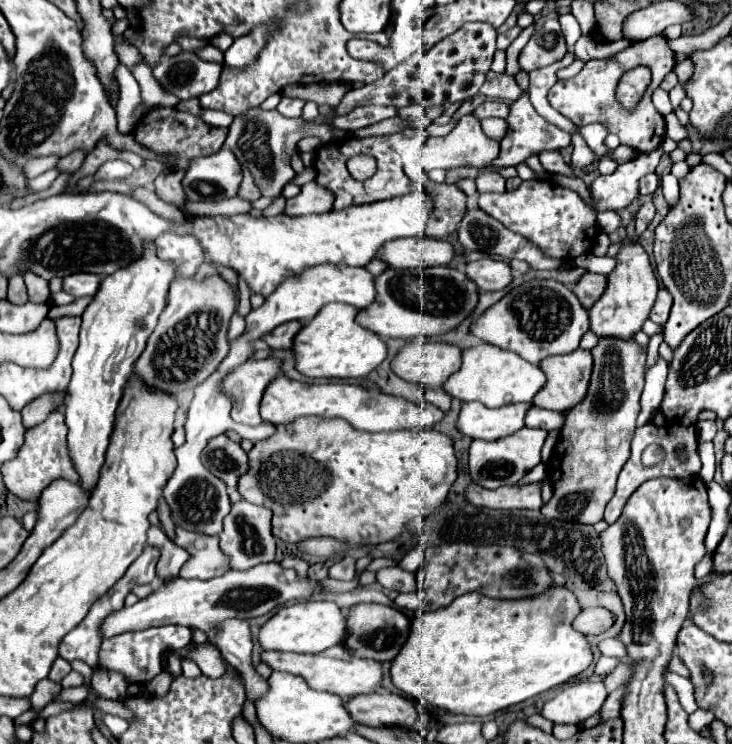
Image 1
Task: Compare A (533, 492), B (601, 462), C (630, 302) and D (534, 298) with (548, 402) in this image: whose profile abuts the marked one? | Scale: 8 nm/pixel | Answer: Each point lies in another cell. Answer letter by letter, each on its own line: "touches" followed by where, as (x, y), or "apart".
A: apart
B: touches (590, 375)
C: apart
D: touches (558, 354)

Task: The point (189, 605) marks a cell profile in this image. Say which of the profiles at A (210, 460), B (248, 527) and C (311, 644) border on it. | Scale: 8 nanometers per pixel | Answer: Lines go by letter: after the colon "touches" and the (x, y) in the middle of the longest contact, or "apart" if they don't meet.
A: apart
B: touches (252, 566)
C: touches (298, 600)

